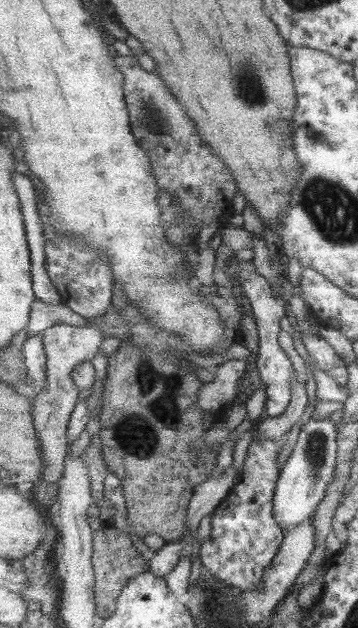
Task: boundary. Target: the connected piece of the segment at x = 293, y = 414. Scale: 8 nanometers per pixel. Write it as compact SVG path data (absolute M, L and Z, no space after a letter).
M295 376L292 379L292 388L290 406L278 418L268 417L257 426L259 435L262 437L261 441L281 442L287 433L301 421L309 405L309 397L307 397L305 386Z

